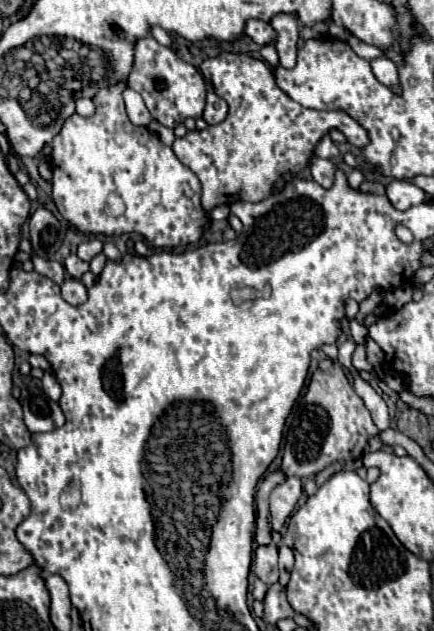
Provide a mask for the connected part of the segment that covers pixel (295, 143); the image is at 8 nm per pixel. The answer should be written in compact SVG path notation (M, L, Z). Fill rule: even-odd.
M221 53L213 59L203 61L201 73L211 79L215 93L225 97L229 105L229 113L225 121L219 125L211 125L203 131L189 131L185 137L175 139L173 151L179 157L181 163L185 163L201 181L203 195L201 195L201 205L207 213L213 211L213 207L223 205L223 203L233 203L233 201L263 201L265 197L271 197L275 181L285 175L285 173L299 173L303 167L313 157L315 145L321 141L323 135L331 129L339 129L349 143L355 147L363 147L367 143L367 133L365 129L351 119L349 115L341 111L305 111L299 103L295 103L287 93L283 93L273 77L273 71L265 61L251 59L249 55L241 53Z

